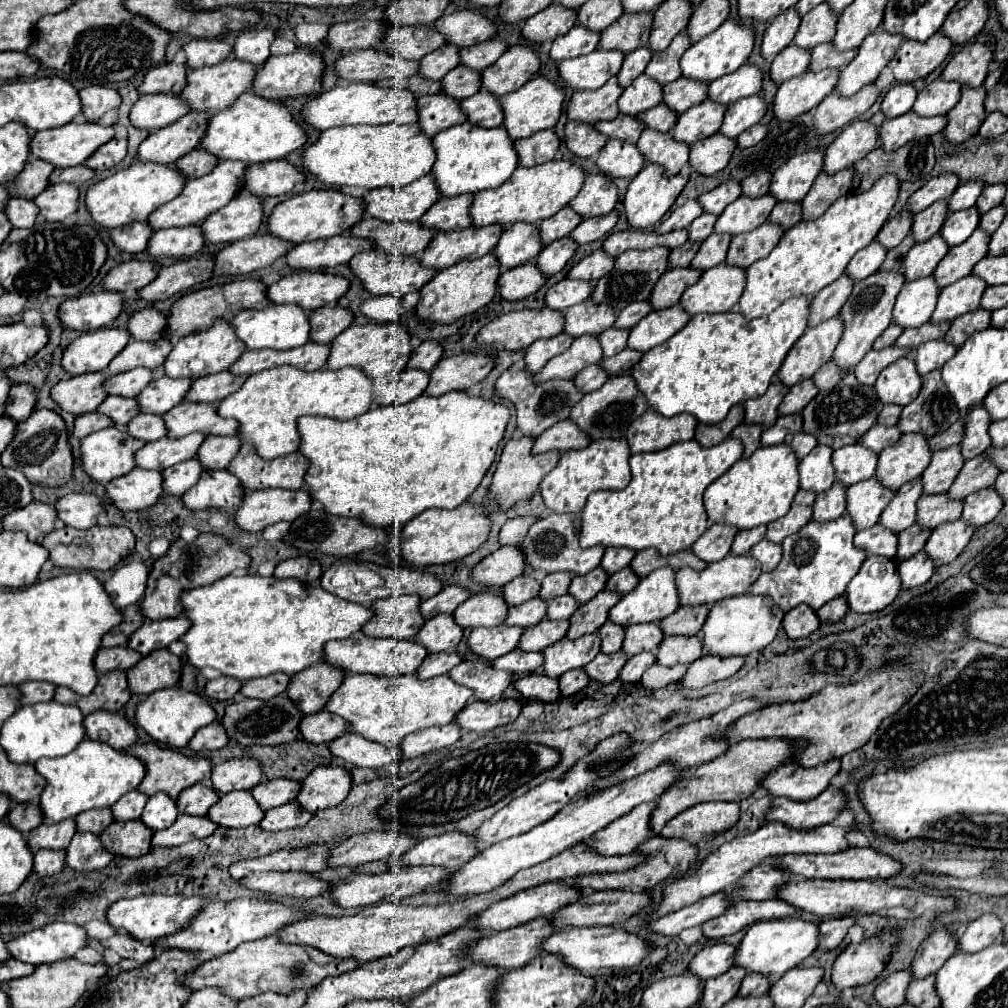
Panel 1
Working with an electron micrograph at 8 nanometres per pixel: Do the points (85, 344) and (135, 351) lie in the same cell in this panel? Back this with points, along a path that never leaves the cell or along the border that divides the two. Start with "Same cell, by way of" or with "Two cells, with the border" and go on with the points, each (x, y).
Two cells, with the border (108, 374), (111, 360), (132, 339)

